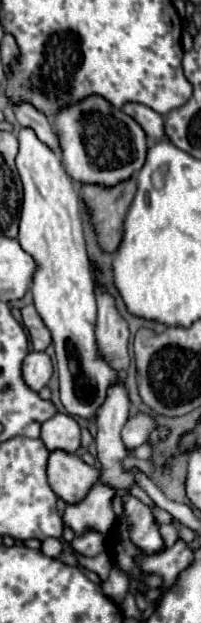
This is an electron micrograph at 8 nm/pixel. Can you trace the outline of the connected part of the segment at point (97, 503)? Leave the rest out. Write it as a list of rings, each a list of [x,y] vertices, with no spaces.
[[[97,481],[85,499],[81,499],[75,505],[67,505],[63,515],[65,525],[69,525],[77,535],[81,535],[85,527],[93,527],[101,533],[109,533],[109,529],[115,523],[113,497],[115,497],[115,489],[107,487],[107,483]]]

